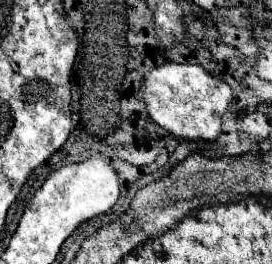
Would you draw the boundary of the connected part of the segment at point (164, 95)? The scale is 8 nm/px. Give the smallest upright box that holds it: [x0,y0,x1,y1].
[141,63,233,141]

